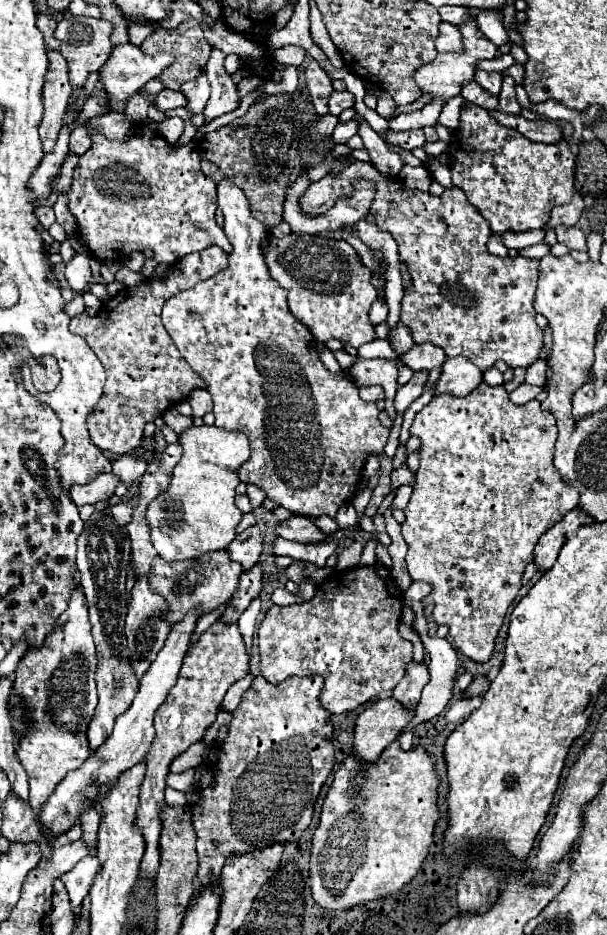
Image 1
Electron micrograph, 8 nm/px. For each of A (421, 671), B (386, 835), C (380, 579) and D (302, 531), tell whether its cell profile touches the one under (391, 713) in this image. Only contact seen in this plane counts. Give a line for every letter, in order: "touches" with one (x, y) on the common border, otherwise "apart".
A: touches (400, 703)
B: touches (378, 756)
C: touches (382, 695)
D: apart

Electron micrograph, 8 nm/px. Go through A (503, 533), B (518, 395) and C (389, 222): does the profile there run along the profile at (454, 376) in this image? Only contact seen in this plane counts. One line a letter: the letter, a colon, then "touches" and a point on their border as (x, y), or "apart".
A: touches (458, 396)
B: apart
C: touches (467, 359)

